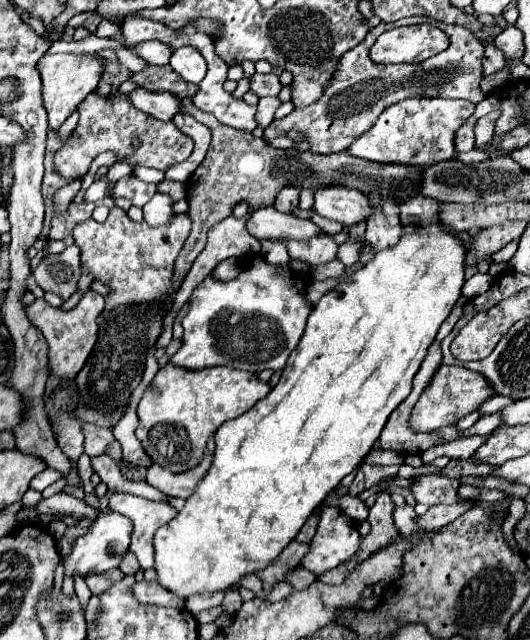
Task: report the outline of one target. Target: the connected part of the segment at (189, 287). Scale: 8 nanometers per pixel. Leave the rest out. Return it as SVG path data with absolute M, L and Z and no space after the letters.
M247 213L245 216L241 216L241 218L235 218L235 216L227 216L227 218L223 218L221 222L217 222L211 230L209 230L209 238L207 238L207 246L205 246L205 250L197 256L197 260L193 262L193 266L191 266L191 270L189 270L189 274L187 274L187 278L185 278L185 282L181 284L181 288L177 290L177 294L175 294L175 301L172 307L170 314L164 319L164 329L161 333L161 336L157 340L157 344L155 348L166 347L173 338L173 324L177 316L177 312L185 306L185 302L189 300L189 296L191 296L191 292L193 292L193 288L221 262L221 260L227 260L227 258L237 258L237 260L241 260L241 258L249 258L249 256L255 256L255 254L259 254L261 250L260 241L251 236L249 232L247 232L247 228L245 228L245 222L249 220L251 217L251 213Z

